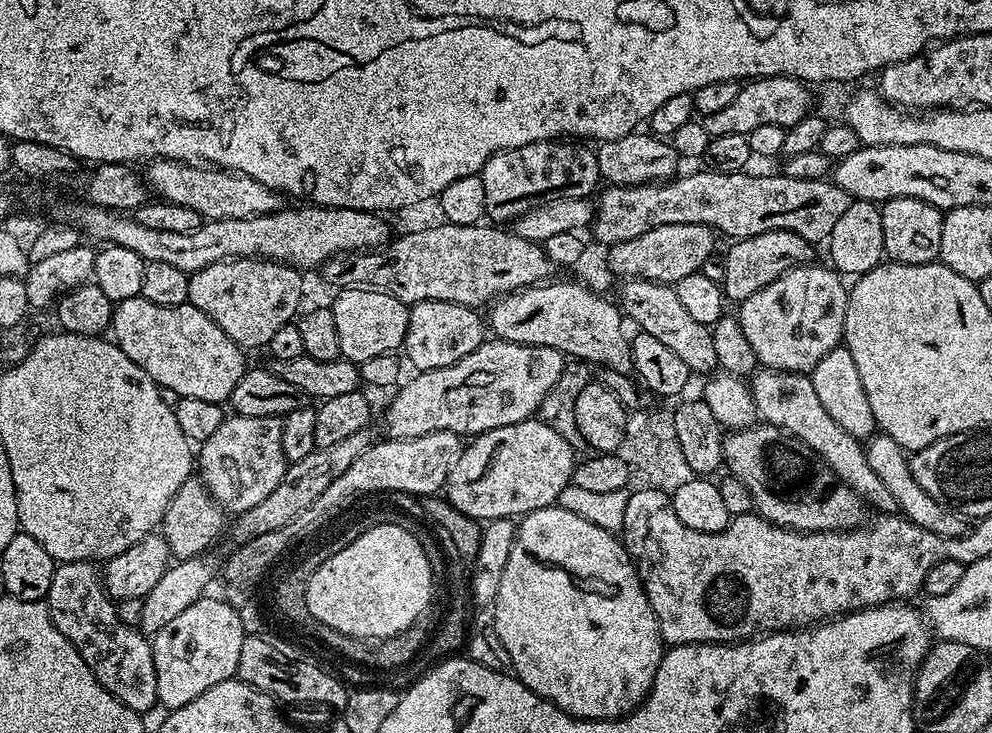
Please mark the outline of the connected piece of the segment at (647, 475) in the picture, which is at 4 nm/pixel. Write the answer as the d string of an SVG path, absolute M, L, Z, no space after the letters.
M638 411L629 415L616 454L627 464L629 487L633 491L654 489L670 494L683 483L693 480L694 473L682 453L671 417Z

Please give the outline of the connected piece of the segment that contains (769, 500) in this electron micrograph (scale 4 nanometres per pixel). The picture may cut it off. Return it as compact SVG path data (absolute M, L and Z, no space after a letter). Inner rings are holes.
M763 422L724 437L724 464L738 478L763 520L796 532L839 532L865 523L866 505L854 490L839 483L835 474L802 442Z

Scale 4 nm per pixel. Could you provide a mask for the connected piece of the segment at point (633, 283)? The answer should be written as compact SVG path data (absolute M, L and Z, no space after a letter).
M628 278L623 281L620 288L619 307L623 315L629 321L632 320L637 325L639 331L651 334L658 338L658 342L670 346L682 362L686 362L689 373L704 372L712 374L717 371L716 354L714 352L714 338L709 325L698 322L685 308L678 298L675 287L671 284L656 284L653 280L637 280Z

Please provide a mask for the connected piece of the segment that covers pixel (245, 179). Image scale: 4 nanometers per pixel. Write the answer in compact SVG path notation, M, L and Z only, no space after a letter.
M154 160L147 165L146 183L159 199L169 200L171 204L187 206L194 210L204 220L225 220L226 218L250 218L261 216L271 212L279 212L282 207L282 196L274 192L270 186L262 186L254 178L250 178L241 172L233 172L219 166L201 166L196 162L185 162L183 160Z

